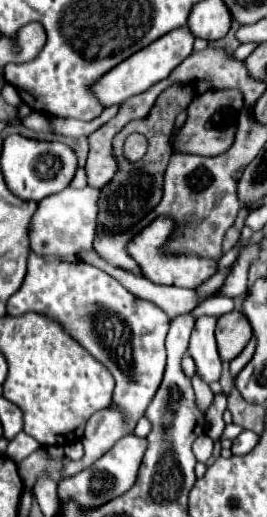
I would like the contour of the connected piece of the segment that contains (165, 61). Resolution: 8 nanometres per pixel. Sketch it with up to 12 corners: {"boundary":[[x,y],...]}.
{"boundary":[[187,28],[165,34],[91,84],[105,108],[143,94],[191,54]]}

